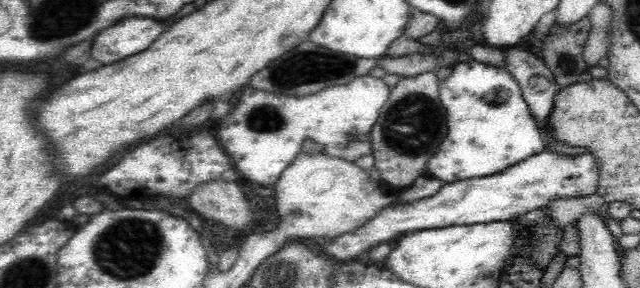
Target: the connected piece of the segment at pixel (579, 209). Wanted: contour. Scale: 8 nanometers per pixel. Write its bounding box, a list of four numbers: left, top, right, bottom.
[547,193,603,228]

